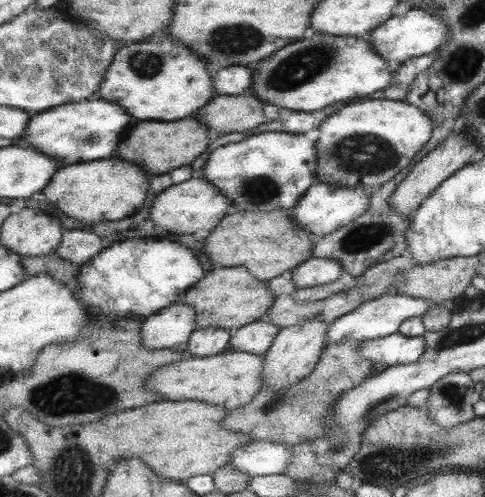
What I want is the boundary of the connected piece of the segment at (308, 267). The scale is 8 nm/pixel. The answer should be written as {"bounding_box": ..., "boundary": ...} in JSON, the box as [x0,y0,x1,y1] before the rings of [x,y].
{"bounding_box":[290,256,343,289],"boundary":[[[311,256],[290,270],[290,282],[294,289],[314,287],[335,282],[342,274],[343,267],[335,259]]]}

